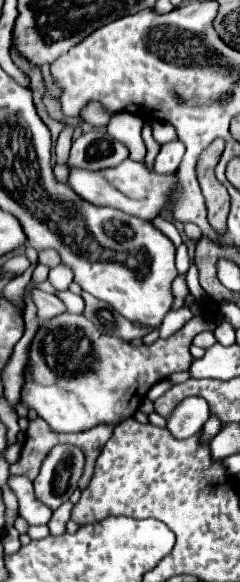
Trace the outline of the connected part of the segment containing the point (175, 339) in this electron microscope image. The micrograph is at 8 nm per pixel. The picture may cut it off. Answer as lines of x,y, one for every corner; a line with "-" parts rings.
61,314
47,322
41,322
39,334
35,336
31,344
31,360
27,366
25,376
25,388
23,388
23,402
33,408
49,426
53,432
85,432
99,424
111,424
119,426
127,418
135,414
143,398
147,396
149,388
169,376
171,372
187,370
187,364
191,364
193,356
189,352
189,346
193,342
193,336
197,336
203,330
213,330
219,324
219,318
191,318
181,330
177,330
169,338
159,338
153,344
145,346
131,346
125,340
101,334
93,322
89,322
83,314

